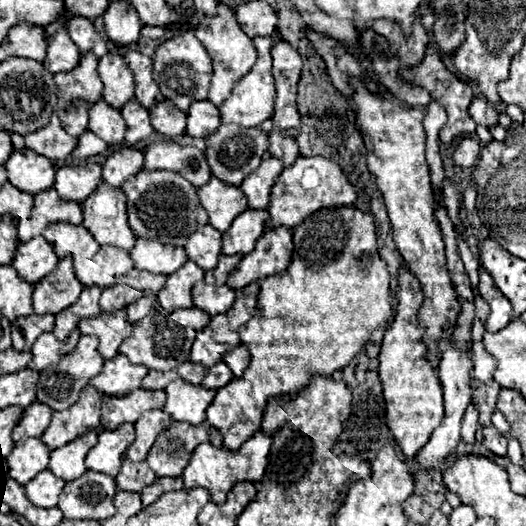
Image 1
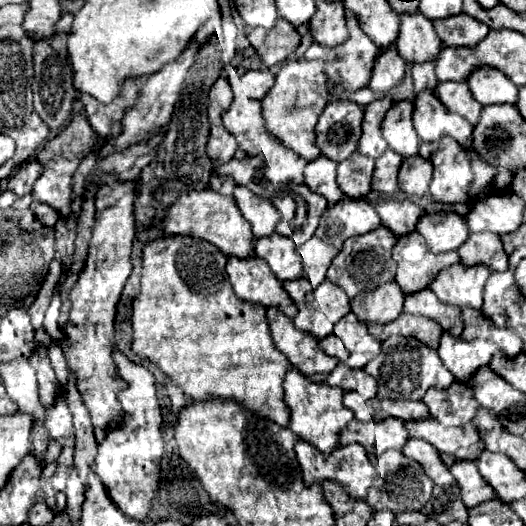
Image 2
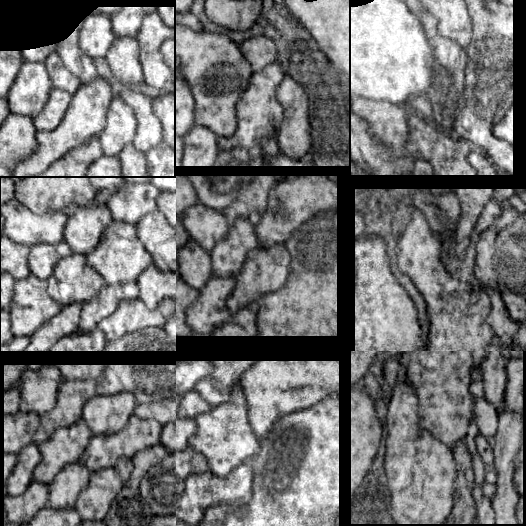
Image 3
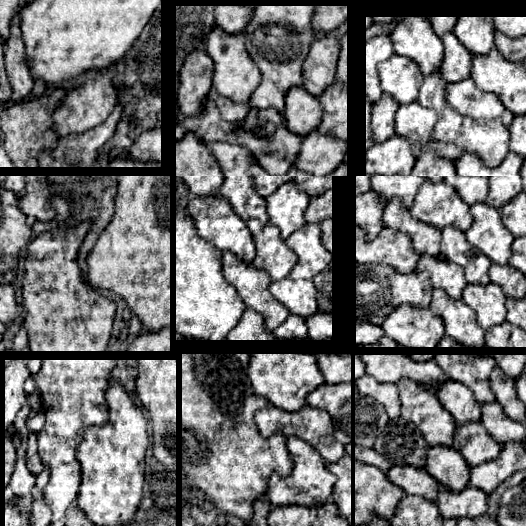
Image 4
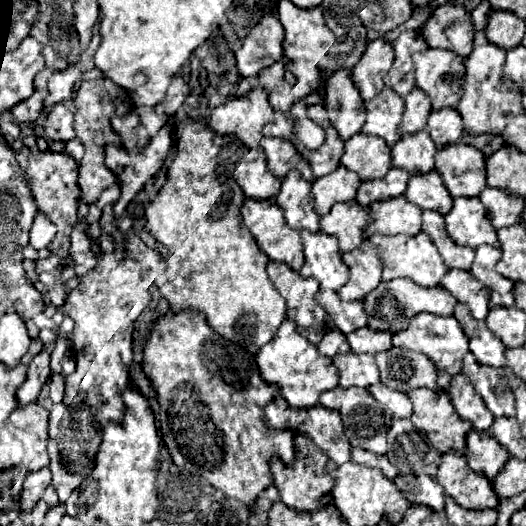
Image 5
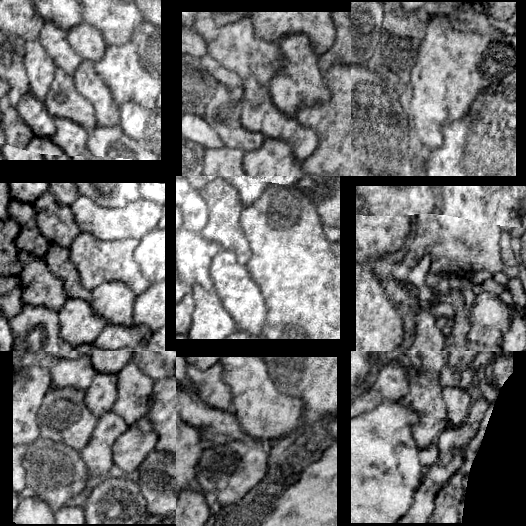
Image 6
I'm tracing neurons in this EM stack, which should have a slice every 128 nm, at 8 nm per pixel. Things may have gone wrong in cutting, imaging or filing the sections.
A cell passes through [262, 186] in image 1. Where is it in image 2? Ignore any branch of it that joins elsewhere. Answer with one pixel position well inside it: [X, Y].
[263, 218]

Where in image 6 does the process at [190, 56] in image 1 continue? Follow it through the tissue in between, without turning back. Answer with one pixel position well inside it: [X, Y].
[131, 448]

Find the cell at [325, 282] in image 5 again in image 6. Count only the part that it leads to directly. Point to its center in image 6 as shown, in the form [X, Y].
[193, 254]

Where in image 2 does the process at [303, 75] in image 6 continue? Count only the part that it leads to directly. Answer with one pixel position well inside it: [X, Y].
[351, 516]

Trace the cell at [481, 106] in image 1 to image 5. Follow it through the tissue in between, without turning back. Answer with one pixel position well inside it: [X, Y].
[59, 122]

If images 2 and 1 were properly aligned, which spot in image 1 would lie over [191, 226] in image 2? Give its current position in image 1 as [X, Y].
[325, 184]

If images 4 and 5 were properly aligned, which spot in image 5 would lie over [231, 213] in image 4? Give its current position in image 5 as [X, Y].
[283, 232]

